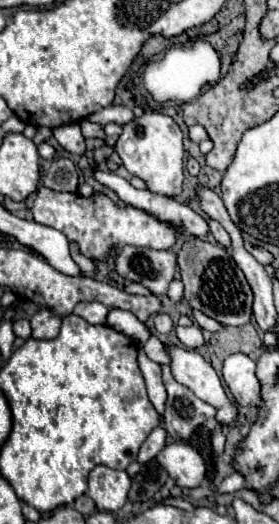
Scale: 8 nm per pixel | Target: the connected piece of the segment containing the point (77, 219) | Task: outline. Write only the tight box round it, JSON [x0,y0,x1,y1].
[31,186,181,260]

